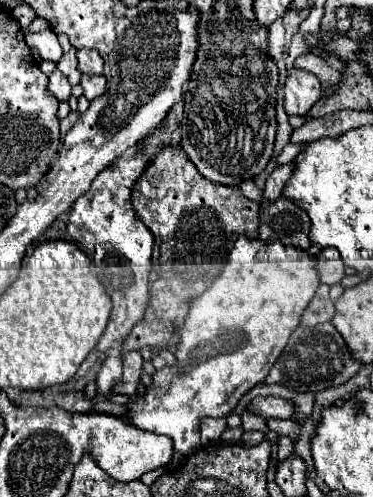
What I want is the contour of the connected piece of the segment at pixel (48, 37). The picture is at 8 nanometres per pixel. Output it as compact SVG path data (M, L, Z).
M51 28L39 32L39 34L33 34L33 32L27 32L25 34L25 40L31 48L37 48L39 50L39 56L41 60L53 60L53 62L59 62L63 50L57 42L57 36Z

